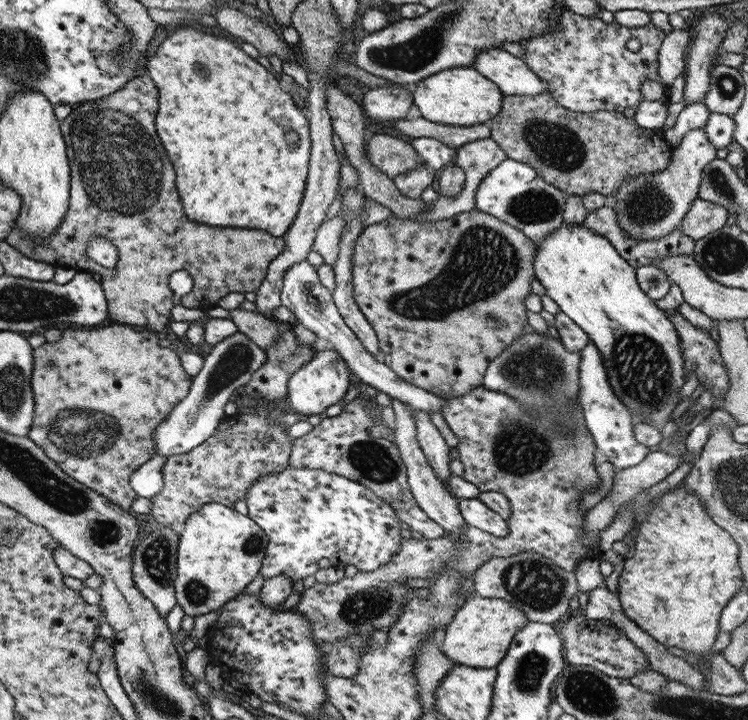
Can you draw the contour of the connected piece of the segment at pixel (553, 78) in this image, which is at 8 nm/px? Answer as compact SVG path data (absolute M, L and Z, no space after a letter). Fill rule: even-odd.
M563 9L555 28L549 27L544 34L533 36L531 40L521 40L523 47L523 62L529 70L545 81L546 90L557 101L559 106L577 113L608 111L619 113L625 108L633 108L642 101L641 83L644 80L663 83L657 72L657 51L663 43L666 33L653 24L645 24L637 28L625 28L614 22L605 24L600 18L583 18L568 9ZM634 38L641 45L637 52L629 52L625 43Z

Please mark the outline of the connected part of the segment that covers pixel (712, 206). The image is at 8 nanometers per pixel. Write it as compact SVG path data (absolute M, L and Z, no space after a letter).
M697 198L683 217L680 231L693 240L699 240L719 230L725 224L728 215L727 209L720 204Z

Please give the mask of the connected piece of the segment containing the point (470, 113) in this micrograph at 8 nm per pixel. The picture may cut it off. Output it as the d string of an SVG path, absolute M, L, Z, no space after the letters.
M472 66L437 71L416 82L412 89L412 104L420 112L420 118L428 122L449 126L488 124L501 110L502 92Z

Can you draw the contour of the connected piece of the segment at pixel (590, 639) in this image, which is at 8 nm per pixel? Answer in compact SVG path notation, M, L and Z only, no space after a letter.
M582 611L573 613L565 623L557 623L555 630L562 642L562 656L572 665L590 666L605 676L629 679L635 674L650 669L648 658L626 636L608 620L592 620Z

